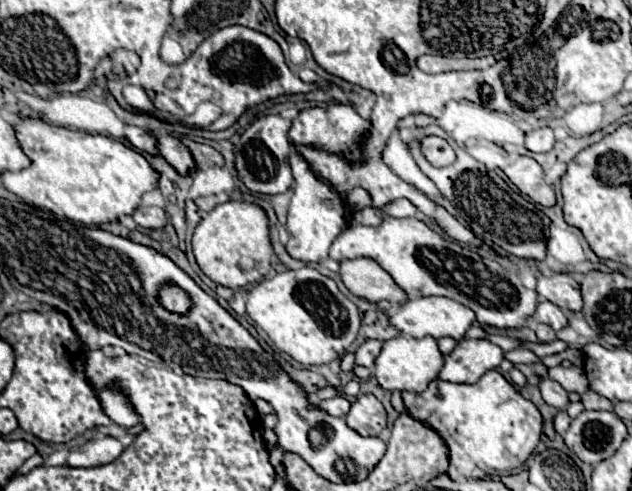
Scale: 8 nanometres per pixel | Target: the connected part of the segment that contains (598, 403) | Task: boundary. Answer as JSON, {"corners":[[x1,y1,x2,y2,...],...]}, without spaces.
{"corners":[[586,389,582,393,582,403,584,403,586,409,606,409,606,411,612,411,612,403,606,397,602,397,596,391,592,391,592,389]]}

